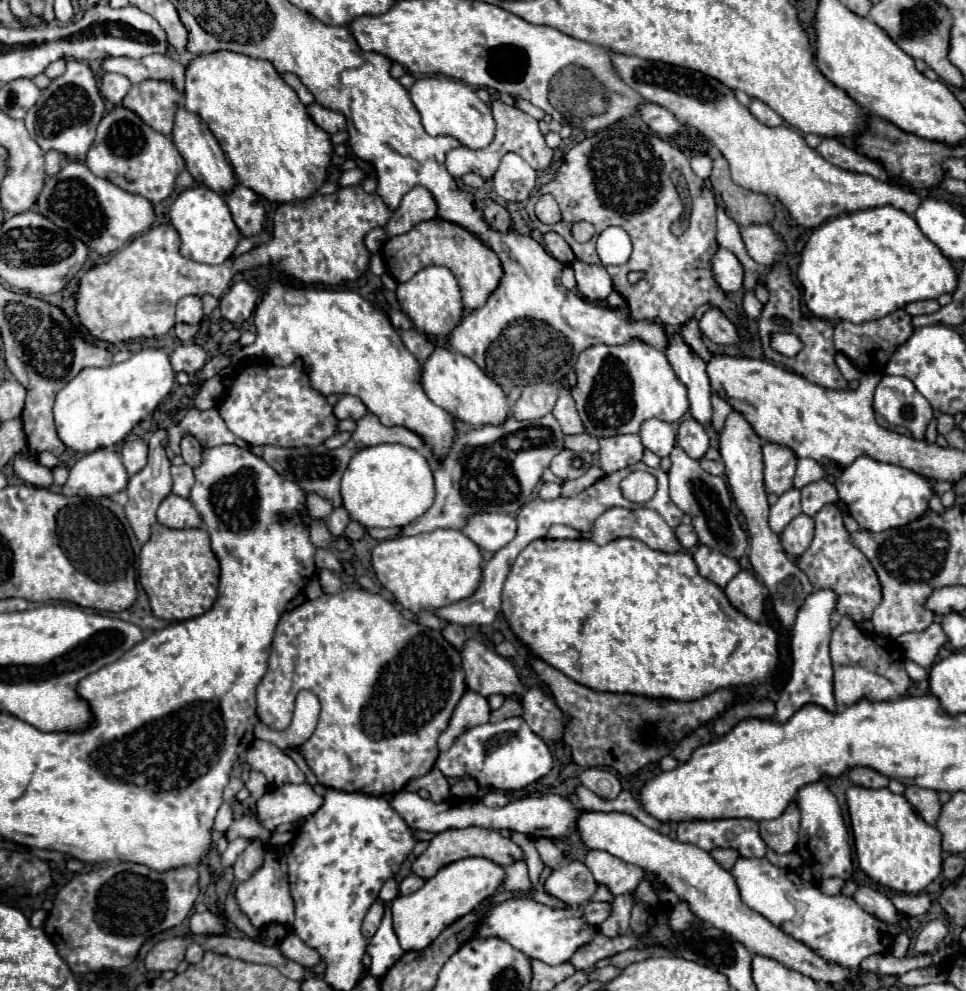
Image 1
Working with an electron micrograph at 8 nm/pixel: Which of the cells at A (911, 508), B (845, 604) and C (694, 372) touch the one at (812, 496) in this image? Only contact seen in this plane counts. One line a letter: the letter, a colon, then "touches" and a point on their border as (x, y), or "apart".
A: touches (840, 497)
B: touches (827, 504)
C: apart

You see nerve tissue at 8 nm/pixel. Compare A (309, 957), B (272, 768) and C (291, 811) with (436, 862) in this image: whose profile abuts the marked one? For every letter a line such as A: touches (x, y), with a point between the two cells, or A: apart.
A: apart
B: apart
C: apart

